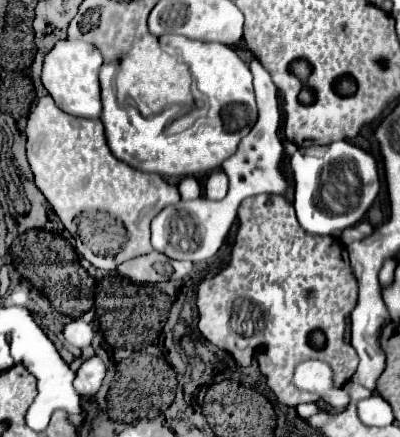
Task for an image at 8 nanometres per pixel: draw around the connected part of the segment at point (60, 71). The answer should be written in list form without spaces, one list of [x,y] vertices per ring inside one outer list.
[[[65,39],[65,41],[59,41],[47,53],[43,61],[41,81],[61,111],[69,115],[85,117],[85,119],[99,119],[101,97],[99,97],[99,77],[97,75],[99,75],[101,65],[103,65],[103,57],[93,45],[85,41]]]

